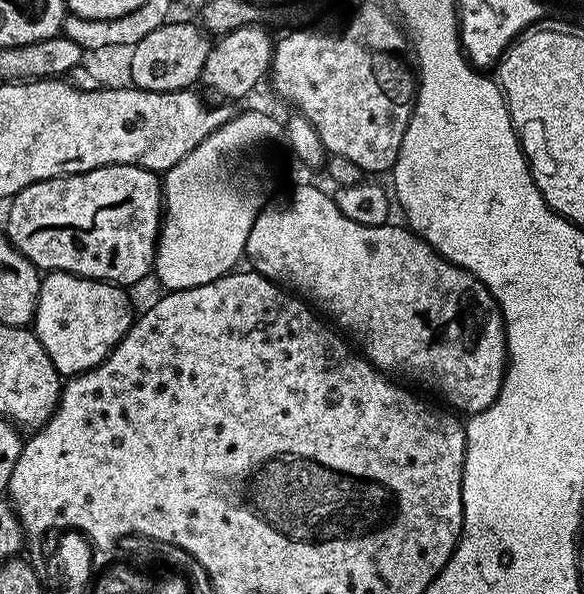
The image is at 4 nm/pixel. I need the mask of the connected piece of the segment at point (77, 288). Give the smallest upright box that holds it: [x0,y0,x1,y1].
[32,272,136,376]

